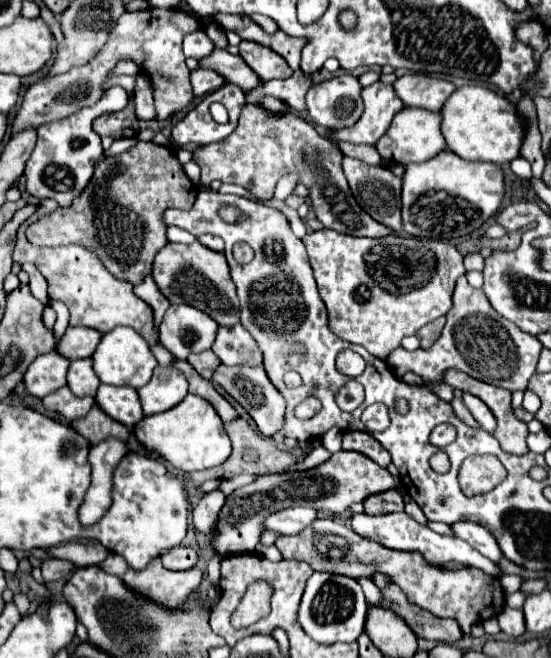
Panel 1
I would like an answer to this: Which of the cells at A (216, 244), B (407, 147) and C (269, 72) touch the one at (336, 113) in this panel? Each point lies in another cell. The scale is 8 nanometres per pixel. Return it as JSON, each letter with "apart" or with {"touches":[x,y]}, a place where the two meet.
{"A":"apart","B":"apart","C":"apart"}

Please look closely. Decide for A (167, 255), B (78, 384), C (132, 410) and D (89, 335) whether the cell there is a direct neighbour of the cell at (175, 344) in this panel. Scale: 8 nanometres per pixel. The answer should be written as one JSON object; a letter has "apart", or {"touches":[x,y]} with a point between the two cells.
{"A":{"touches":[197,309]},"B":"apart","C":"apart","D":"apart"}

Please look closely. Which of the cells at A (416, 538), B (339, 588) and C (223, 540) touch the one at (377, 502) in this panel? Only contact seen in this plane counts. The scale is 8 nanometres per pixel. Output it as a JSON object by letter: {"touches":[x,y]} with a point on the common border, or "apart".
{"A":{"touches":[383,513]},"B":"apart","C":{"touches":[378,493]}}

